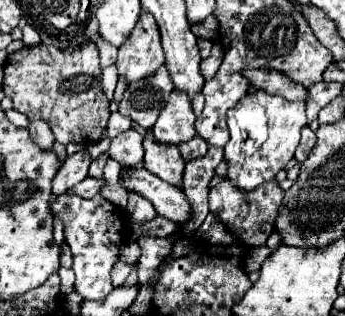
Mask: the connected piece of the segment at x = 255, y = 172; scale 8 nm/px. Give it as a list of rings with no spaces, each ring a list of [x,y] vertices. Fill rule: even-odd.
[[[265,91],[245,95],[227,111],[227,127],[231,133],[231,139],[225,145],[225,161],[229,163],[227,179],[243,191],[253,191],[261,183],[275,179],[275,175],[293,159],[305,125],[305,101],[287,101],[281,95],[269,95]]]

